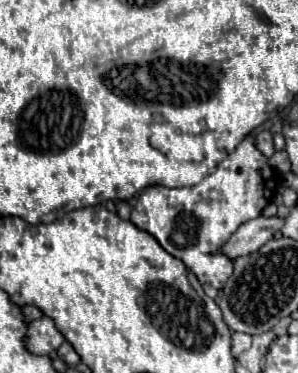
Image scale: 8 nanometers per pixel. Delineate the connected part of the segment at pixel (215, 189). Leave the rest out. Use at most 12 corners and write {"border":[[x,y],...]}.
{"border":[[247,136],[203,182],[145,188],[131,222],[201,284],[281,176]]}

